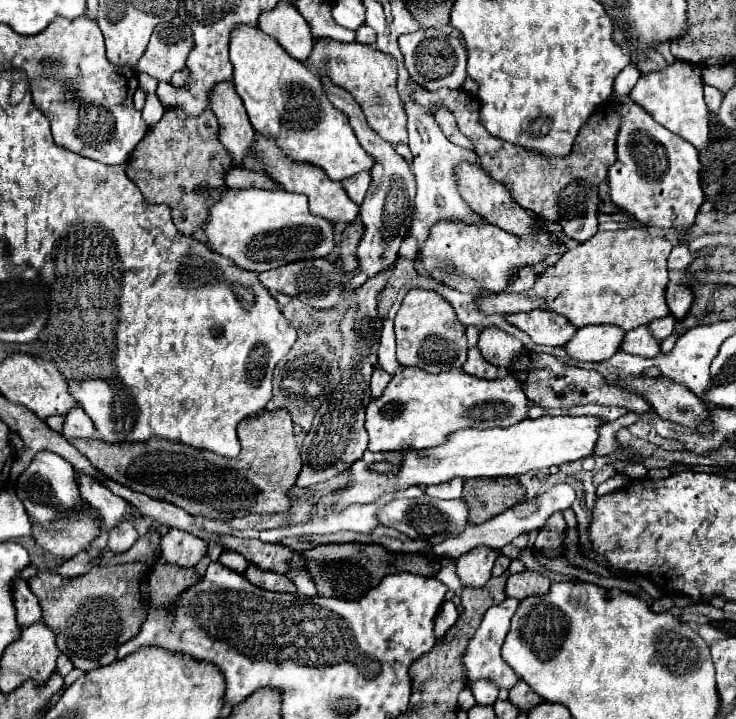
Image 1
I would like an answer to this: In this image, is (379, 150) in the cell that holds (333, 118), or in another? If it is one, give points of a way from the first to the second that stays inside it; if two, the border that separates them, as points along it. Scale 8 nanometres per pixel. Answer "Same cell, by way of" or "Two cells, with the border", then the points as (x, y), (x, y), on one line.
Two cells, with the border (318, 74), (322, 79), (328, 98), (338, 110), (346, 113), (350, 126), (354, 129), (361, 147), (374, 158), (375, 162), (370, 171)

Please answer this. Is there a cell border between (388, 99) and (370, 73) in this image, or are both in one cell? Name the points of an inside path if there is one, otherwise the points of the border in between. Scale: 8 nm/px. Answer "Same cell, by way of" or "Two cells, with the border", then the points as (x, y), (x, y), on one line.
Same cell, by way of (383, 86)

